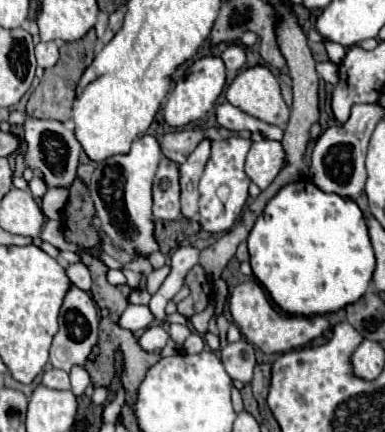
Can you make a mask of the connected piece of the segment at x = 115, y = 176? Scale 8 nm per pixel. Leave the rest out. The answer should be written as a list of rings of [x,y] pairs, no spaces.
[[[149,134],[137,138],[131,146],[131,152],[125,156],[111,156],[105,162],[97,164],[93,178],[91,178],[91,198],[95,204],[95,216],[99,220],[101,230],[105,236],[123,252],[149,256],[151,252],[159,250],[155,240],[155,222],[153,222],[153,200],[151,200],[151,186],[153,176],[157,172],[157,164],[161,158],[161,148],[157,140]]]

